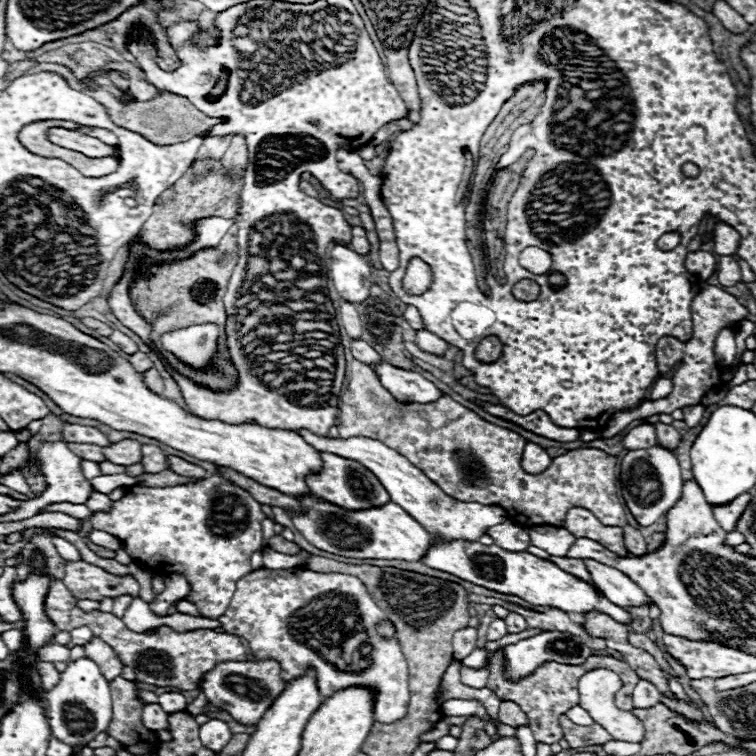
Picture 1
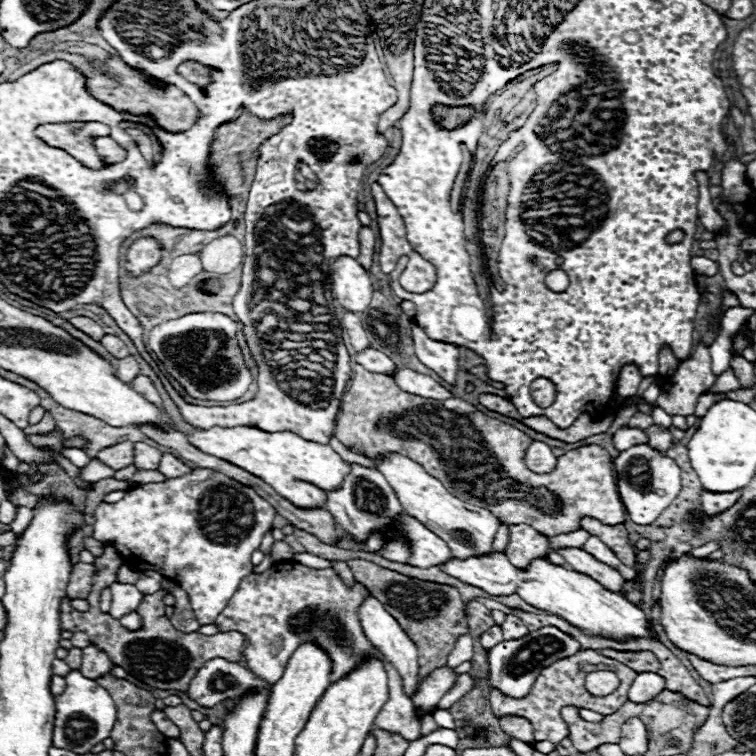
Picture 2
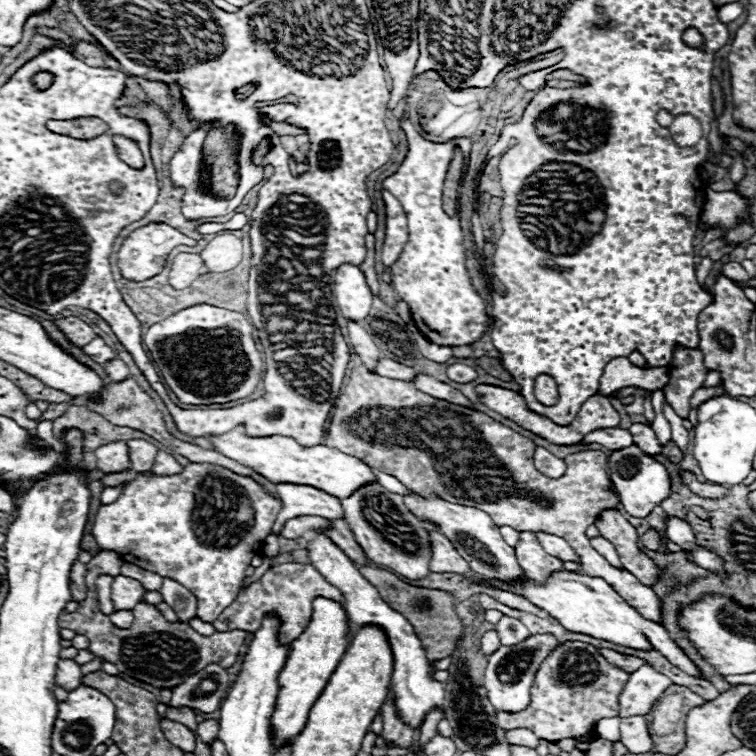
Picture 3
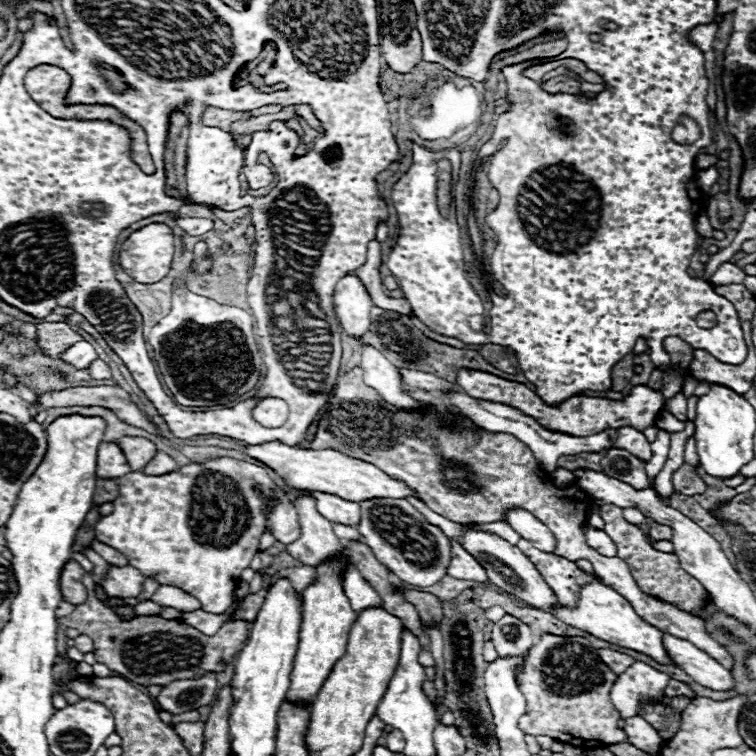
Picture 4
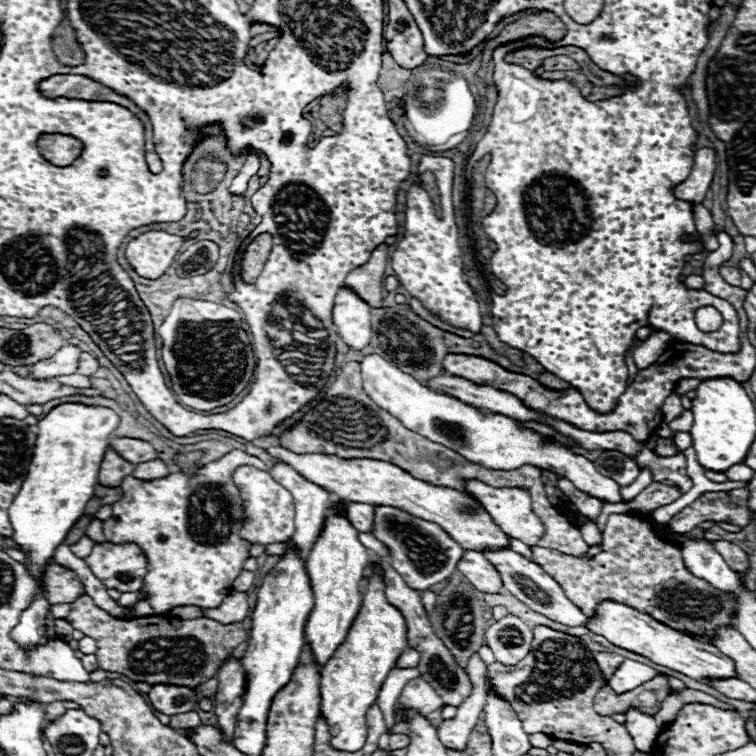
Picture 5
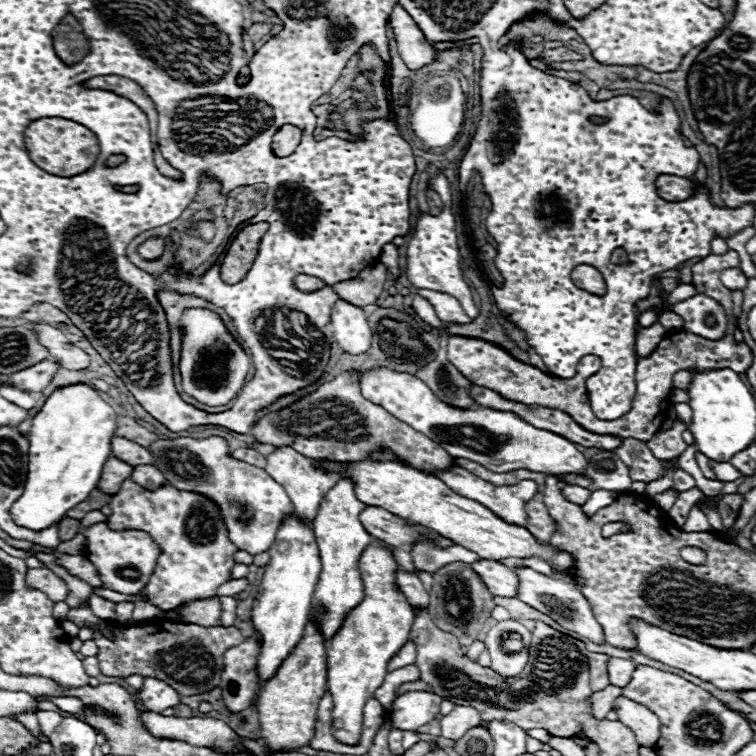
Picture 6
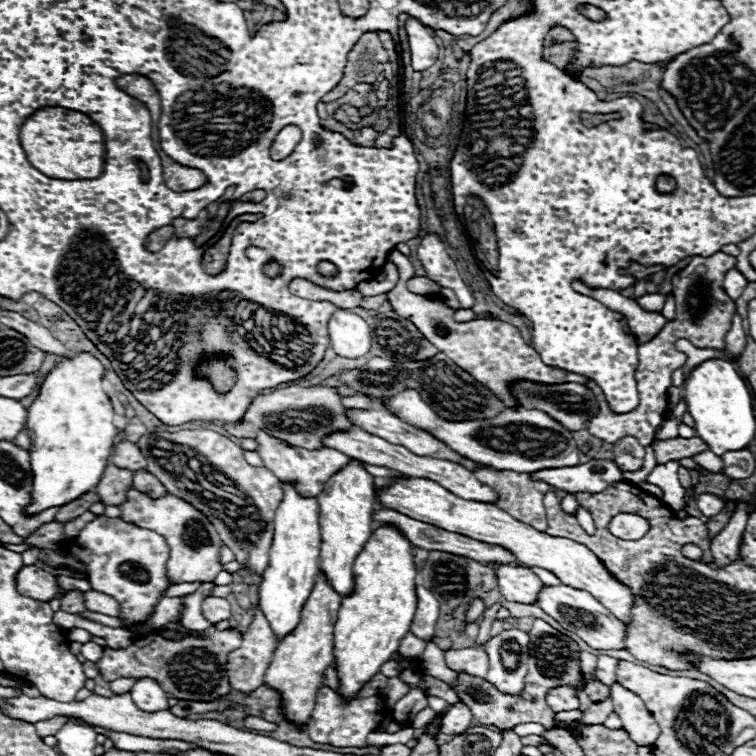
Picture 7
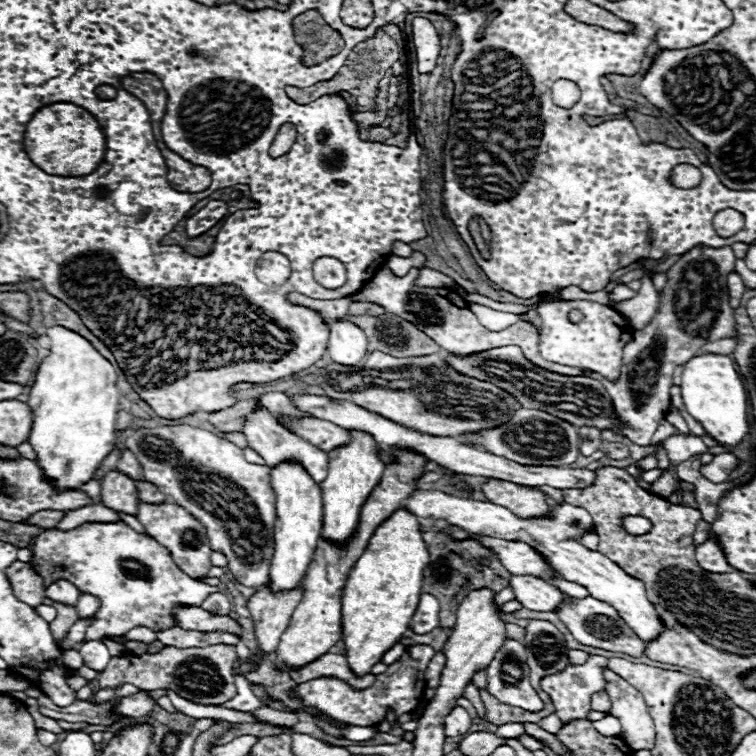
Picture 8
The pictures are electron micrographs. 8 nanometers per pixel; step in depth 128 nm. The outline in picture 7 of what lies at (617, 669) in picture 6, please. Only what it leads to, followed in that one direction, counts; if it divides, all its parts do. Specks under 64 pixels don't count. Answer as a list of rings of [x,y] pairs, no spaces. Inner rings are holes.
[[[598,656],[596,678],[600,682],[604,682],[606,686],[610,686],[612,682],[616,682],[616,666],[618,666],[616,658],[612,658],[612,656]]]

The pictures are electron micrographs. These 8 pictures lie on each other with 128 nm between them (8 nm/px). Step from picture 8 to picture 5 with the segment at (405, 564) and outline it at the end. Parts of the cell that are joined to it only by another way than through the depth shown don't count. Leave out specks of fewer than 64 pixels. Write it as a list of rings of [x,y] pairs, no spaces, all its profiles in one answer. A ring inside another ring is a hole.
[[[372,564],[360,614],[356,614],[356,622],[352,622],[352,630],[348,632],[344,646],[332,654],[332,662],[328,662],[328,666],[322,666],[322,716],[328,722],[332,736],[330,744],[336,750],[356,752],[364,746],[366,712],[376,702],[388,672],[394,668],[400,654],[408,648],[406,620],[400,610],[396,610],[396,606],[386,600],[384,588],[384,570],[378,564]]]

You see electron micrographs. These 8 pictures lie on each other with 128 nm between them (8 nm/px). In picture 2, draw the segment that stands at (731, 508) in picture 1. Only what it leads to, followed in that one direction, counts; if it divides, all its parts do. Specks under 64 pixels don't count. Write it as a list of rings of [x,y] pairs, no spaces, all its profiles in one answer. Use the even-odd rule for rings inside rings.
[[[702,490],[700,496],[702,496],[702,506],[708,514],[720,514],[740,498],[740,490],[734,490],[732,494],[712,494],[710,490]]]

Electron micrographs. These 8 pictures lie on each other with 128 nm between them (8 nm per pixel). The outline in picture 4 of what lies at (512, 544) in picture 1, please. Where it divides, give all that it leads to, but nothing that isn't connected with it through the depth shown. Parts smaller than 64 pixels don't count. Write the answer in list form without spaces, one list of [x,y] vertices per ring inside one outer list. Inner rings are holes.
[[[524,538],[518,542],[518,548],[534,562],[534,566],[540,570],[542,578],[554,590],[558,600],[566,606],[576,606],[580,602],[580,588],[588,582],[598,580],[598,576],[594,572],[588,574],[582,568],[578,568],[576,562],[566,560],[554,552],[536,550]]]

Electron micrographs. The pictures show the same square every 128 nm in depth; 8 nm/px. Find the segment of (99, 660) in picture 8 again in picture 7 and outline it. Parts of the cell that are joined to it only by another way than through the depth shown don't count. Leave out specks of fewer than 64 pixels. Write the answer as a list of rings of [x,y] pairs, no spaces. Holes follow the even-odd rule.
[[[94,642],[82,644],[82,656],[84,656],[86,660],[90,660],[90,662],[96,664],[96,662],[102,658],[102,654],[104,654],[104,648],[102,648],[102,646],[98,646],[98,644],[94,644]]]

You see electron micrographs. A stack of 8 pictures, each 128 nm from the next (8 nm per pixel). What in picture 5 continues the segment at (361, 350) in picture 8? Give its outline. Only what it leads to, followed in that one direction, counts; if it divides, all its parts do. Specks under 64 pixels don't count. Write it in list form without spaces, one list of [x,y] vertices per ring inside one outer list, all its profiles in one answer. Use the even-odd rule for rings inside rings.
[[[344,286],[338,290],[334,300],[332,322],[334,326],[330,327],[330,331],[338,332],[342,342],[350,348],[362,350],[364,346],[368,346],[372,338],[370,306]]]

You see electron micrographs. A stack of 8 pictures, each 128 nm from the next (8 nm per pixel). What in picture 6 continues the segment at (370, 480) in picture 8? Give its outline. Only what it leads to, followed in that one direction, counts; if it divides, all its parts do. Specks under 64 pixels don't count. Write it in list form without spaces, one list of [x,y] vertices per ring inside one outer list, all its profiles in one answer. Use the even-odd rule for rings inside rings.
[[[340,478],[336,486],[332,486],[332,490],[328,490],[328,494],[324,496],[320,512],[314,518],[314,536],[320,550],[322,572],[318,578],[318,586],[314,588],[312,608],[316,618],[320,620],[320,630],[326,640],[336,634],[336,630],[342,626],[344,616],[364,598],[364,586],[358,572],[358,558],[372,542],[372,536],[360,522],[360,512],[364,510],[364,506],[366,504],[360,502],[354,494],[354,480]]]

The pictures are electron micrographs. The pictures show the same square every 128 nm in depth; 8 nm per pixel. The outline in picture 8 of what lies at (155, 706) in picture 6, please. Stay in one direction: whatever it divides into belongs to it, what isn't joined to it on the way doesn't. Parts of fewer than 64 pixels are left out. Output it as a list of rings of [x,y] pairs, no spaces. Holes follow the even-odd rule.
[[[138,692],[134,696],[120,698],[114,706],[114,714],[126,716],[126,718],[142,718],[152,710],[152,706],[154,706],[154,700],[144,692]]]

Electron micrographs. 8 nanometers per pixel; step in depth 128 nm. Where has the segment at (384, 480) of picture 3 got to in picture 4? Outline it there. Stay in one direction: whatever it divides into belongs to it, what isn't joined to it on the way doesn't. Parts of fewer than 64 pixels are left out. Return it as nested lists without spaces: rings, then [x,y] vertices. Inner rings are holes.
[[[406,498],[418,512],[422,512],[426,518],[428,518],[428,522],[432,522],[434,526],[438,526],[448,538],[456,538],[456,536],[460,536],[460,534],[464,534],[464,526],[462,524],[454,524],[452,520],[446,520],[444,516],[440,516],[440,514],[436,514],[436,512],[432,512],[422,500],[416,500],[416,498]]]

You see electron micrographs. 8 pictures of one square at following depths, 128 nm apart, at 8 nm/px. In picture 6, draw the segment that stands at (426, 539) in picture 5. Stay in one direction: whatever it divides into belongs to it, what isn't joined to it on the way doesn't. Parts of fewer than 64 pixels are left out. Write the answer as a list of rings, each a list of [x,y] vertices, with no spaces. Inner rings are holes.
[[[418,542],[412,548],[412,558],[414,558],[414,566],[418,570],[430,572],[434,574],[438,568],[442,568],[444,564],[450,562],[466,562],[472,564],[476,560],[480,560],[480,556],[476,552],[470,552],[462,546],[452,546],[452,548],[438,548],[430,542]],[[398,570],[398,584],[400,584],[400,588],[404,590],[408,602],[410,602],[416,610],[428,610],[428,606],[430,606],[430,596],[428,596],[428,592],[424,590],[424,586],[422,586],[422,582],[420,582],[418,576],[412,576],[412,574],[408,574],[408,572]]]

